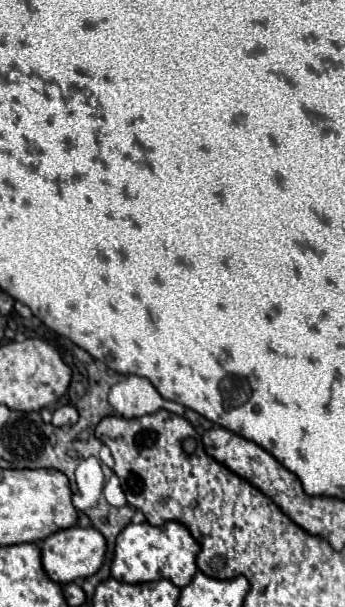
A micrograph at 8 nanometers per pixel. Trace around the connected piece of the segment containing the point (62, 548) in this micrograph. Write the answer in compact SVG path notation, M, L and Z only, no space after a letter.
M81 526L59 530L59 532L51 534L49 538L45 538L39 546L41 546L41 554L43 554L45 572L49 574L49 578L53 582L59 582L59 584L69 584L69 582L77 582L77 580L93 576L101 568L101 564L105 560L105 552L107 552L105 536L99 530L81 528Z

